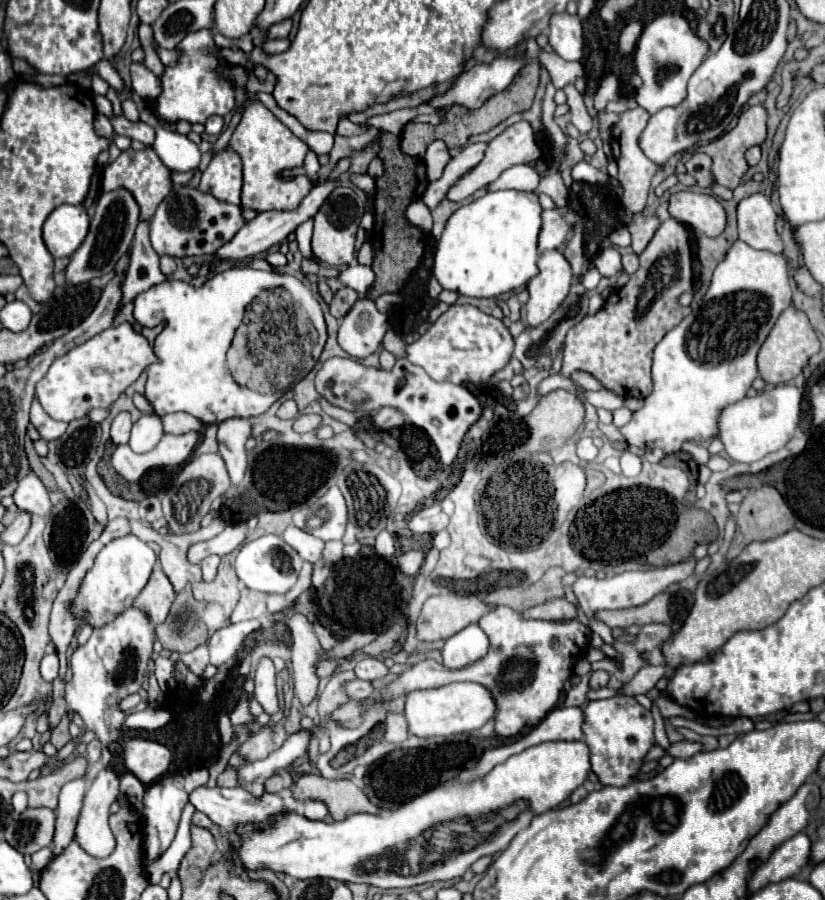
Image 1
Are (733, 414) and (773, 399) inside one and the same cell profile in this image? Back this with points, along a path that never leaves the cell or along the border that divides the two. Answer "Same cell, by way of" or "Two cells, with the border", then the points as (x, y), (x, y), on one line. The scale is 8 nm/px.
Same cell, by way of (753, 405)

